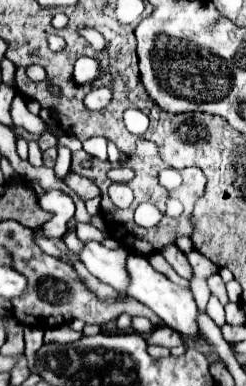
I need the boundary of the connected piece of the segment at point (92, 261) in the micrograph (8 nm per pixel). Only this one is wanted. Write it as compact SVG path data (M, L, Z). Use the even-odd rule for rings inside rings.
M85 241L79 253L79 259L95 277L115 287L119 293L125 291L125 285L127 285L127 273L125 273L127 251L125 249L111 251L99 241Z

